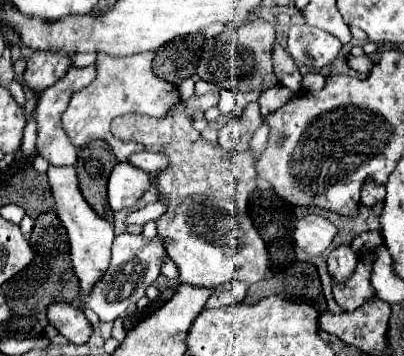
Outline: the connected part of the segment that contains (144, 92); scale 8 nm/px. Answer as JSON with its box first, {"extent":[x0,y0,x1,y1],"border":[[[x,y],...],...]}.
{"extent":[62,52,180,162],"border":[[[142,52],[142,54],[134,54],[134,56],[126,56],[126,58],[110,58],[106,54],[96,56],[94,82],[90,86],[86,86],[84,90],[72,94],[68,110],[62,114],[62,126],[76,148],[88,146],[90,140],[94,140],[94,138],[102,138],[112,146],[112,150],[120,162],[126,162],[132,152],[144,150],[143,144],[124,142],[124,140],[114,138],[110,132],[110,122],[116,116],[130,114],[130,112],[162,118],[180,100],[178,90],[170,82],[158,78],[152,72],[152,58],[154,58],[154,52]]]}

